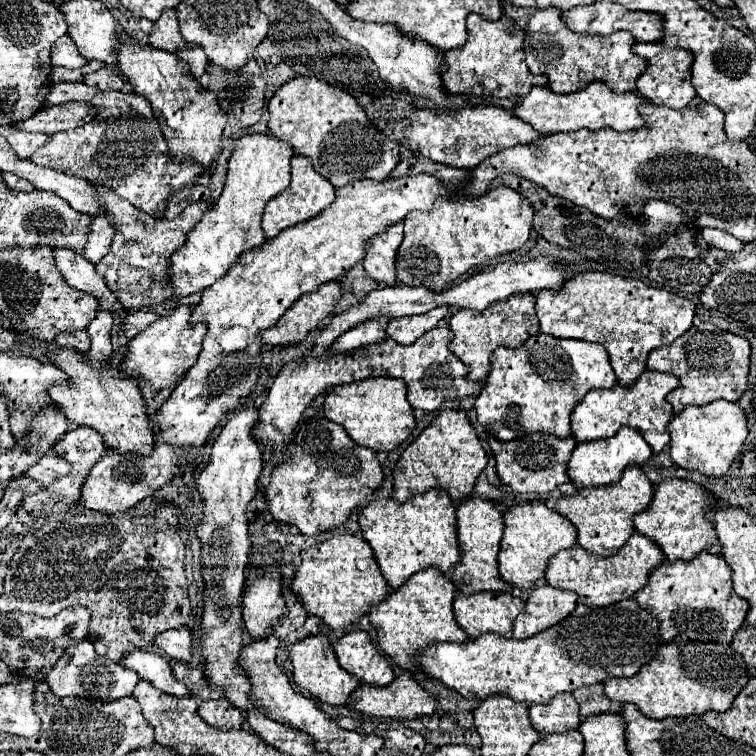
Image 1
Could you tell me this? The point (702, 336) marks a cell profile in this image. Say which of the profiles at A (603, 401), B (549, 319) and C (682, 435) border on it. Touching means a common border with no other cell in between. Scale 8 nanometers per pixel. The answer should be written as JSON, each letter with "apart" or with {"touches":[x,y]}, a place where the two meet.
{"A":{"touches":[669,391]},"B":{"touches":[666,345]},"C":{"touches":[706,404]}}

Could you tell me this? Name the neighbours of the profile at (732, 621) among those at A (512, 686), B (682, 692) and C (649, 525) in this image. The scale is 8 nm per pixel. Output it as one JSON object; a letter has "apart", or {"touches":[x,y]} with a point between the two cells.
{"A":{"touches":[653,616]},"B":{"touches":[697,640]},"C":{"touches":[694,557]}}

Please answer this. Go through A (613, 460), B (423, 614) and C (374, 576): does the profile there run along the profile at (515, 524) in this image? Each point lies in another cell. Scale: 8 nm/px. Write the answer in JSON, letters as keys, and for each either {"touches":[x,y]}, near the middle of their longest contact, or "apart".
{"A":"apart","B":"apart","C":"apart"}

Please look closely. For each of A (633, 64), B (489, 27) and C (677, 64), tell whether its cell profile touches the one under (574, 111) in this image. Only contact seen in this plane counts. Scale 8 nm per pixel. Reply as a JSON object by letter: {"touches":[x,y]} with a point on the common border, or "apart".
{"A":{"touches":[587,85]},"B":{"touches":[531,89]},"C":{"touches":[641,95]}}

